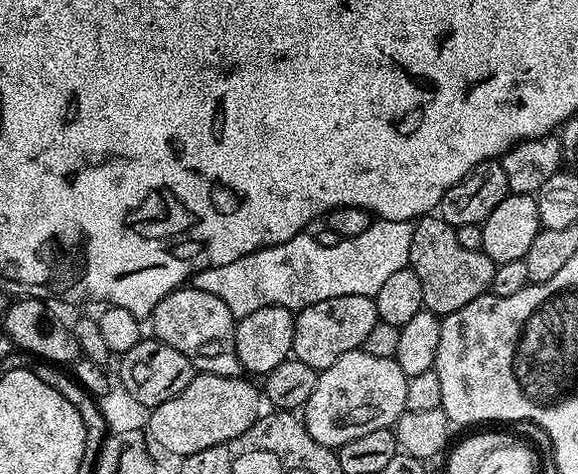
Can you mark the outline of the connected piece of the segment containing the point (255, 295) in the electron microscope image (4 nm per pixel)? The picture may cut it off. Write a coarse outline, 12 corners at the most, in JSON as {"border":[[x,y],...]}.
{"border":[[411,221],[322,247],[303,232],[193,273],[237,319],[375,298],[409,268]]}

